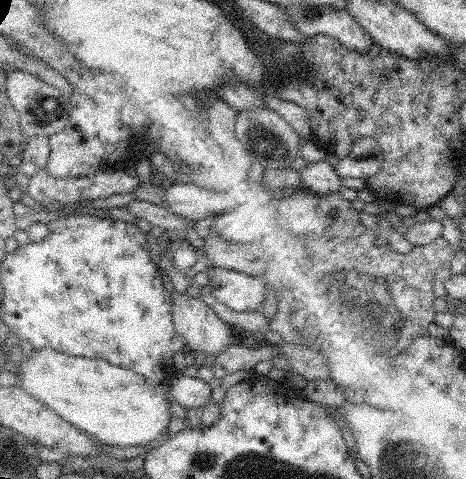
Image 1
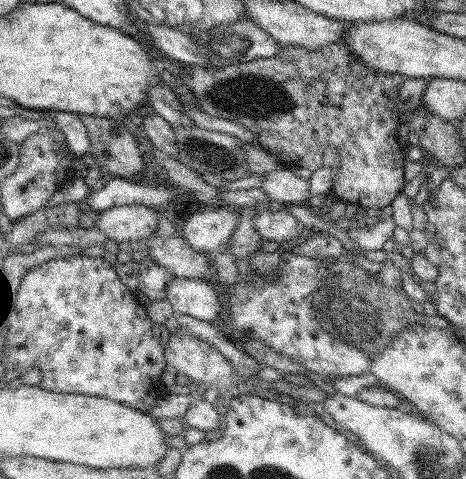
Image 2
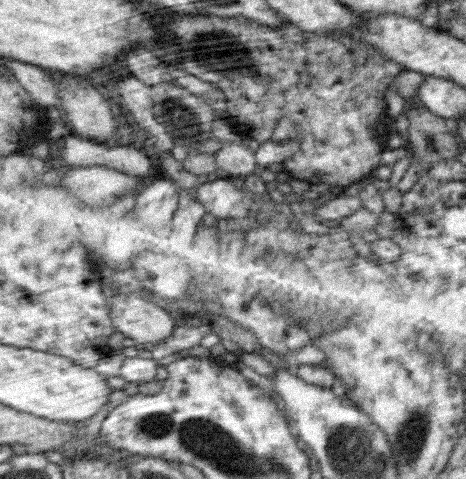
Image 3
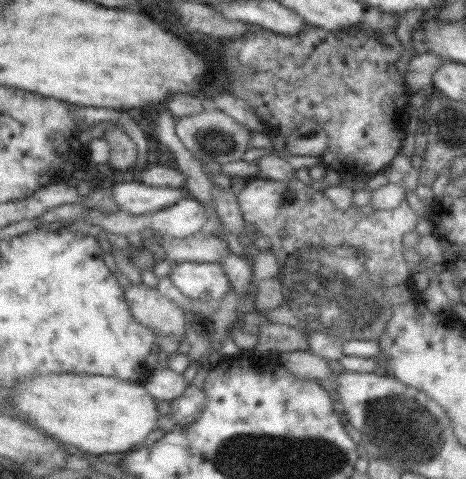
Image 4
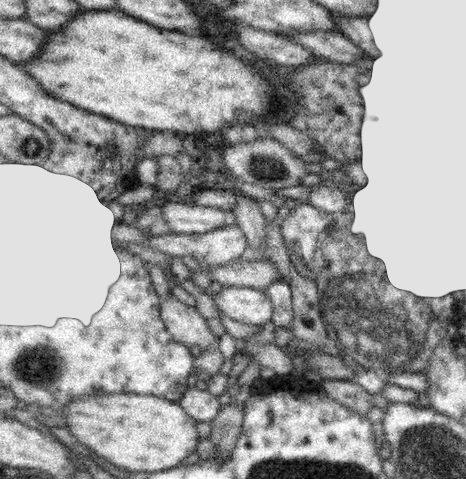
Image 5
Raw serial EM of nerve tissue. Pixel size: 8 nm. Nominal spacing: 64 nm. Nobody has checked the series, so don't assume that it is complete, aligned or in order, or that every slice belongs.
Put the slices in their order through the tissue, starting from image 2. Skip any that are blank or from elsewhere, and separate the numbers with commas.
2, 3, 1, 4, 5

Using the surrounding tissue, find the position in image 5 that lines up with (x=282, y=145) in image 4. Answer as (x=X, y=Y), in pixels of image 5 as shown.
(x=328, y=173)

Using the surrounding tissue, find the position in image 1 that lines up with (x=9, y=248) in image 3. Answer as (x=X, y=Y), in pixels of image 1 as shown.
(x=78, y=252)

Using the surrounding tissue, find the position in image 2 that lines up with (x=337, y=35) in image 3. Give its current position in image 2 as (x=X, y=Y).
(x=344, y=52)

